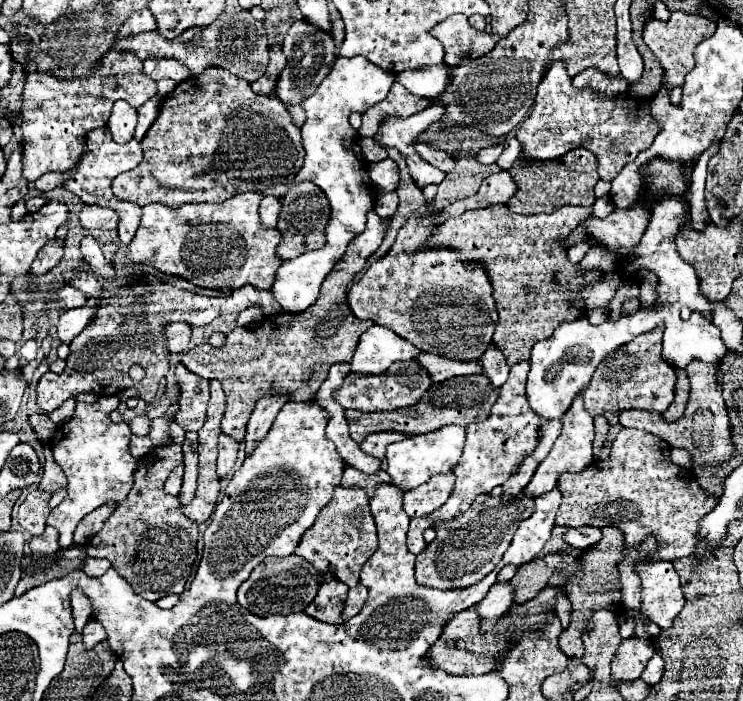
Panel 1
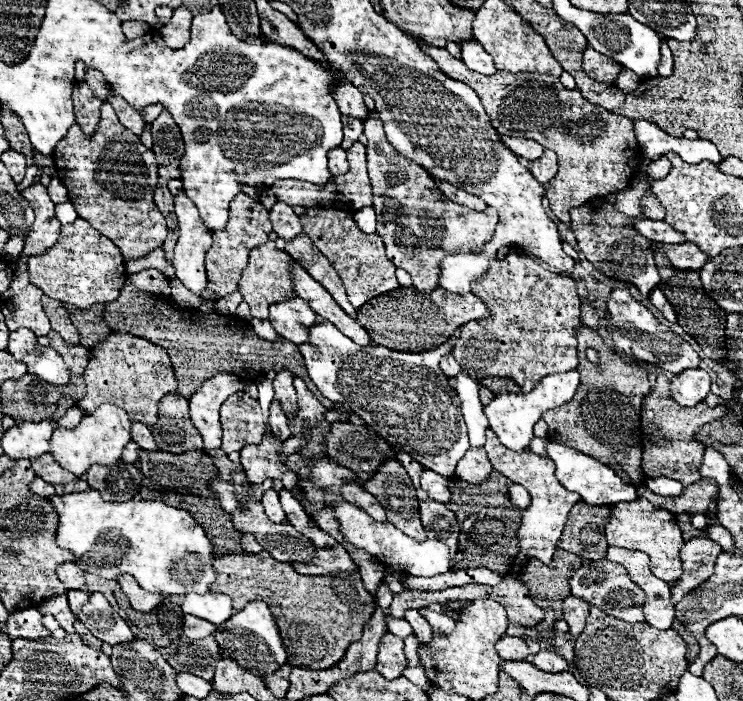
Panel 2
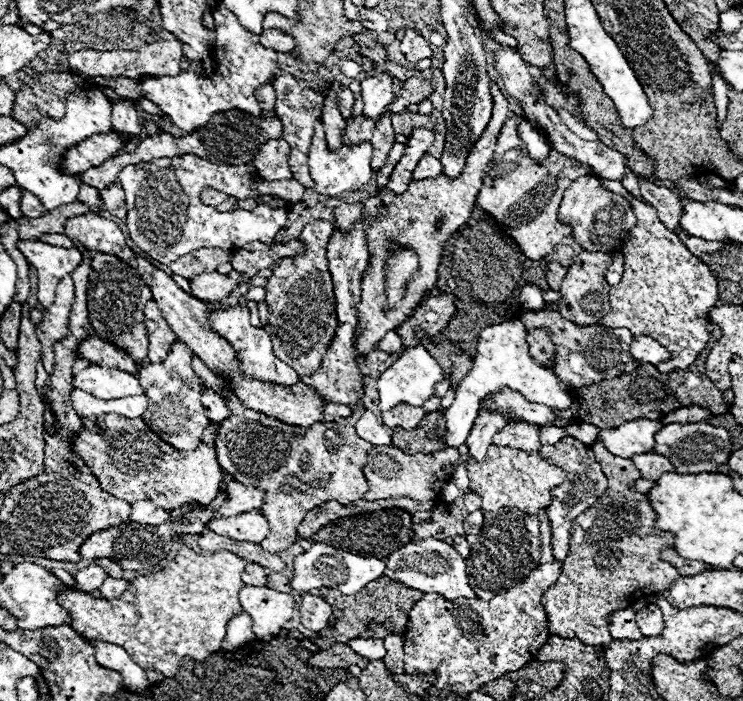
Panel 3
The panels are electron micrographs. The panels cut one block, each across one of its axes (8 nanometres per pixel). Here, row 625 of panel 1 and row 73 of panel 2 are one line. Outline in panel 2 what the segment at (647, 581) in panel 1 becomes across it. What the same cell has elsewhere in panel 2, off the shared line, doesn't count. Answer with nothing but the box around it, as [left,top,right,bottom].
[658,42,674,78]

